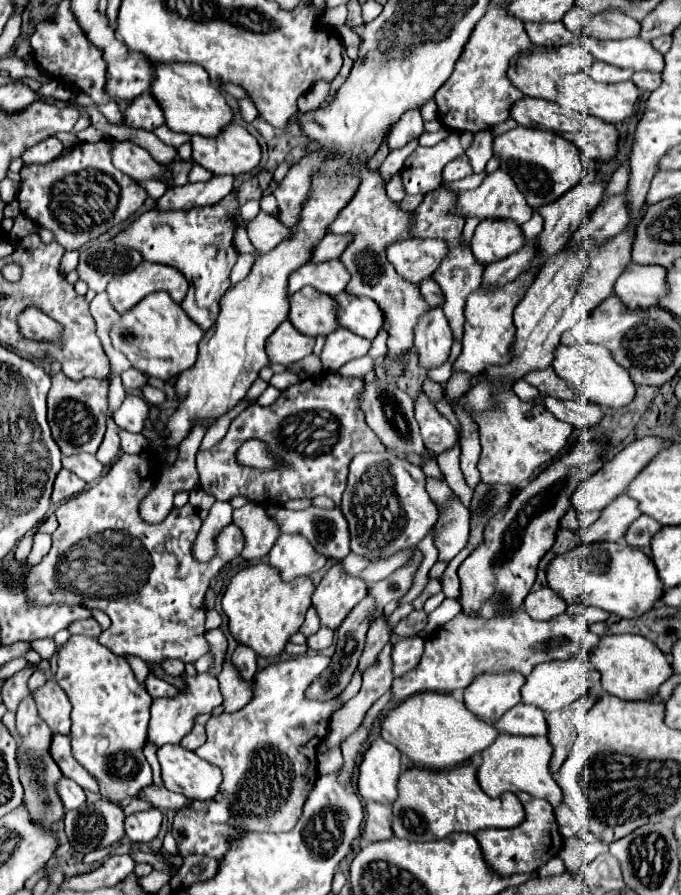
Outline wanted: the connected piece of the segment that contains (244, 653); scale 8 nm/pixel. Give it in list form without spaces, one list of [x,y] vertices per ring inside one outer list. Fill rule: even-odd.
[[[238,645],[236,651],[232,653],[232,661],[240,669],[244,679],[254,679],[254,675],[256,675],[256,653],[252,653],[252,649],[248,649],[248,645]]]

